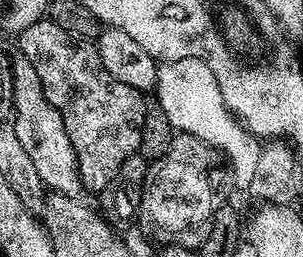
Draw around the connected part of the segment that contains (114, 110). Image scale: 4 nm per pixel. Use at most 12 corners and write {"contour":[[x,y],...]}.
{"contour":[[49,18],[17,33],[60,110],[81,183],[140,146],[143,93]]}

